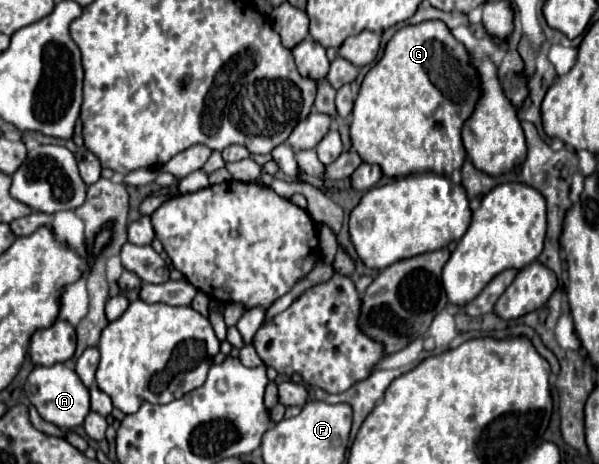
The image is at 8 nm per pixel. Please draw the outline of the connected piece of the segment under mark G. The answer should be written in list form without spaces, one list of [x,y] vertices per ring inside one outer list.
[[[426,20],[416,26],[400,28],[384,48],[382,58],[364,76],[352,110],[350,140],[360,158],[378,164],[384,176],[406,176],[412,172],[436,172],[450,176],[466,158],[460,130],[480,98],[478,76],[470,66],[468,50],[458,42],[444,22]]]

